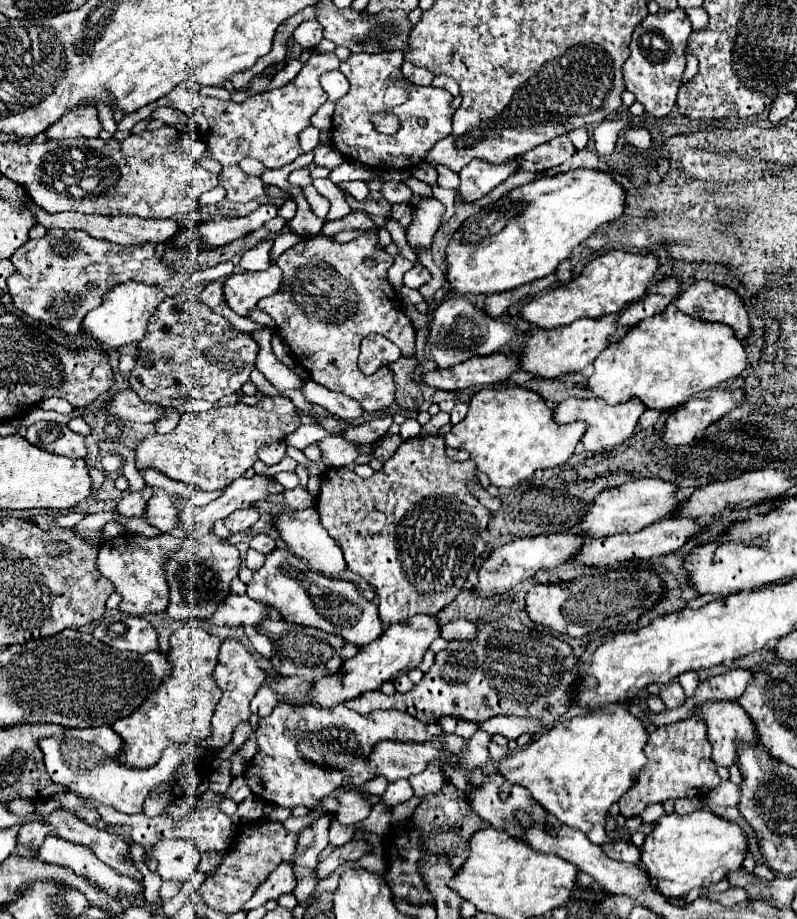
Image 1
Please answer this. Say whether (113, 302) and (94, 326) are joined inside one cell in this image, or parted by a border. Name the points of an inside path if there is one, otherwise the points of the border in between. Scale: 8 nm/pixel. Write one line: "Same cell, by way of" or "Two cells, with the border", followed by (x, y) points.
Same cell, by way of (103, 314)

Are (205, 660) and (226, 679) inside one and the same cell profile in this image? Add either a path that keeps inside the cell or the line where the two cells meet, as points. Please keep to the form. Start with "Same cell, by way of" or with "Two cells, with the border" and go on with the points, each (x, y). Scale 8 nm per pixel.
Two cells, with the border (195, 749), (196, 741), (204, 740), (208, 738), (208, 735), (211, 735), (213, 714), (222, 696), (222, 690), (217, 686), (213, 678), (222, 643)

